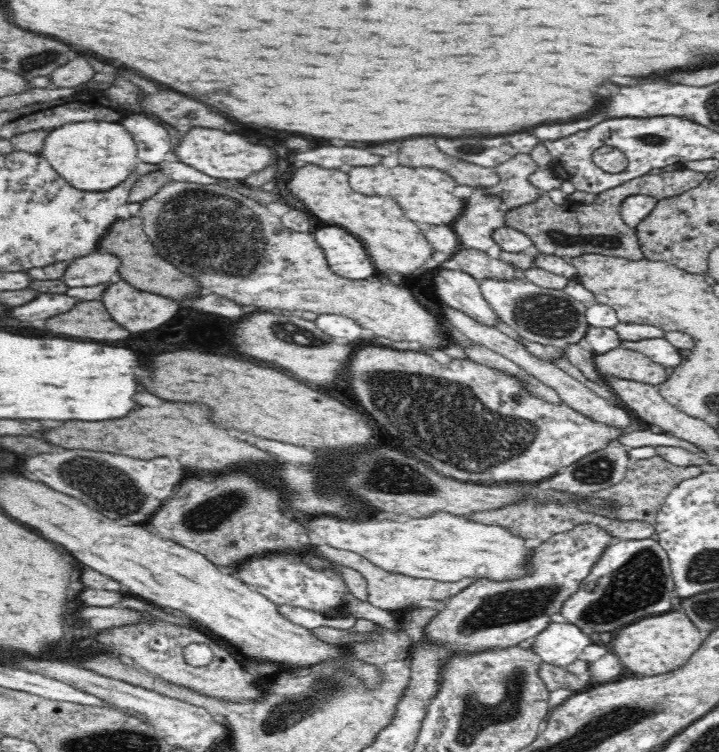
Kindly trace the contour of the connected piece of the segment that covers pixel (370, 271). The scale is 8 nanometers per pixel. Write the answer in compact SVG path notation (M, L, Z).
M337 226L320 227L310 232L322 248L330 271L352 281L364 281L378 271L363 244L347 230Z

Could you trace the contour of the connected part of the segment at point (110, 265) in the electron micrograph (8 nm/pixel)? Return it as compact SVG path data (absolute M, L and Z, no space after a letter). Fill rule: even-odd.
M90 254L74 260L66 268L62 280L70 288L96 286L96 284L108 282L118 266L120 266L120 258L112 254Z

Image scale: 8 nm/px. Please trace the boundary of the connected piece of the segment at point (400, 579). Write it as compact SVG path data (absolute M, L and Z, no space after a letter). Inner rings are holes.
M328 544L315 547L313 553L332 563L346 566L360 572L366 579L367 601L370 602L372 606L376 606L376 608L395 614L412 608L413 604L420 604L422 600L448 600L475 581L474 577L468 577L457 580L456 582L440 582L434 579L414 578L400 573L391 573L371 562L366 562L365 558L356 554L356 552L352 552L352 550L340 550L340 548L334 548L333 546L328 546Z

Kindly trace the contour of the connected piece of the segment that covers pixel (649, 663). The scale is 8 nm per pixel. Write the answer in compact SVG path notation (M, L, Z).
M680 612L662 613L662 616L640 620L632 626L623 627L612 637L612 652L628 670L643 677L667 674L684 666L703 644L699 629L688 620L686 614Z

